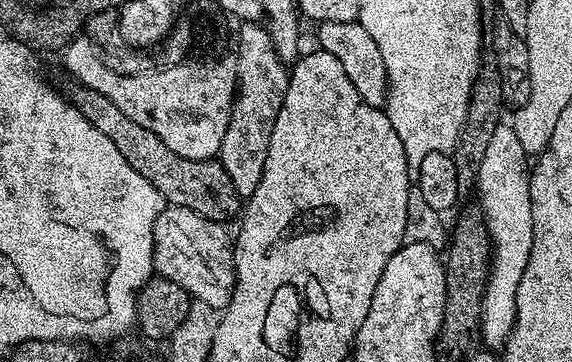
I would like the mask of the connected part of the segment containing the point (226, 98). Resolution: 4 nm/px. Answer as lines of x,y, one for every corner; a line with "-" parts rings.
78,36
62,51
64,66
81,86
89,86
94,92
102,92
114,108
120,108
140,124
148,128
178,156
186,160
216,158
220,152
222,136
230,124
232,105
236,102
235,61
189,60
179,66
165,65
164,70
153,68
147,74
122,76
104,66
92,41
87,36

